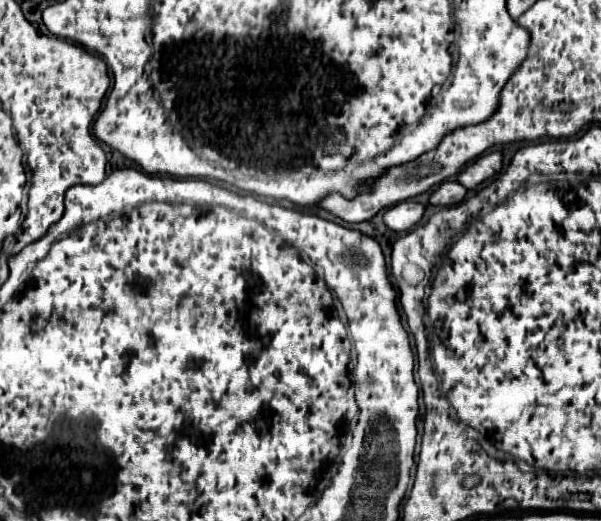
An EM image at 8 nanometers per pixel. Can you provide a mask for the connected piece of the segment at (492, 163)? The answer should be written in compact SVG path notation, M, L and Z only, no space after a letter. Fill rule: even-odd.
M500 151L486 153L466 165L466 169L458 175L458 183L462 183L468 189L476 189L486 179L496 177L500 169L502 169L502 153Z

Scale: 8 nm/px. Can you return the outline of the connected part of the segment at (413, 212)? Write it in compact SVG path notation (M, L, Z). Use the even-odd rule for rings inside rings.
M402 201L396 207L392 207L392 209L386 211L384 221L386 221L386 225L392 231L408 231L408 229L412 229L422 219L424 211L426 211L426 207L420 205L420 203Z

